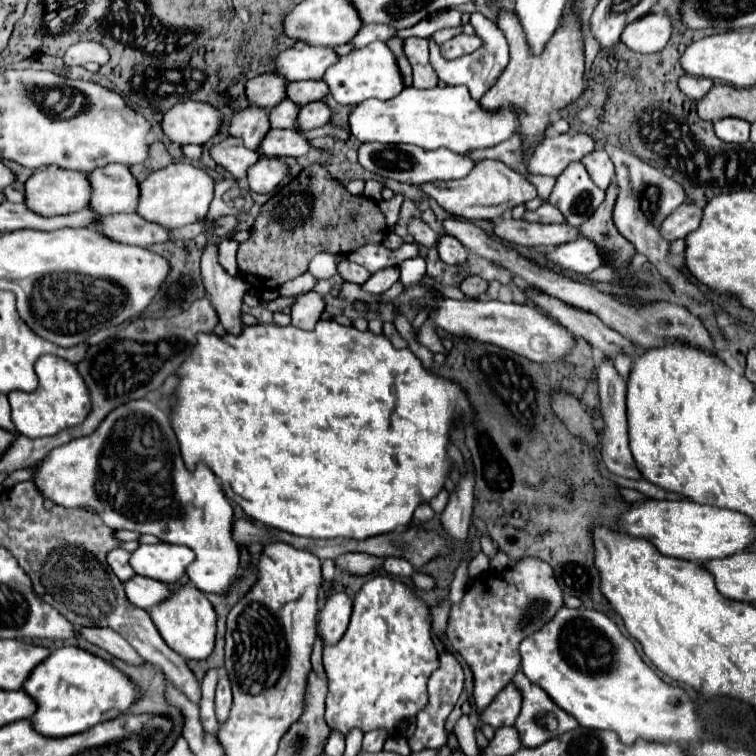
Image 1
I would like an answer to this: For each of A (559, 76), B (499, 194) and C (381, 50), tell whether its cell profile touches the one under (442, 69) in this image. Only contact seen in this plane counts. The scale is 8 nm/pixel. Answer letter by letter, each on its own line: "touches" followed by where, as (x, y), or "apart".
A: touches (508, 59)
B: apart
C: apart

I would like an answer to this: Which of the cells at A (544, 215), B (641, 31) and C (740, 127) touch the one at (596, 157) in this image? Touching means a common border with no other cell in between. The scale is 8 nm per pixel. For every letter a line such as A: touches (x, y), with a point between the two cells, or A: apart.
A: apart
B: apart
C: apart

